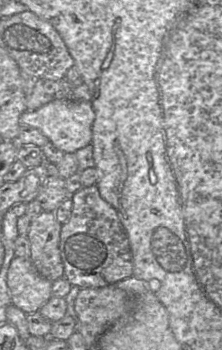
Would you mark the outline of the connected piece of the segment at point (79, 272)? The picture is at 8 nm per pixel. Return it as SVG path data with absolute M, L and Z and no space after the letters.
M97 186L73 194L69 220L62 225L60 251L65 278L80 288L103 288L133 275L133 256L126 231L116 210L100 195Z

